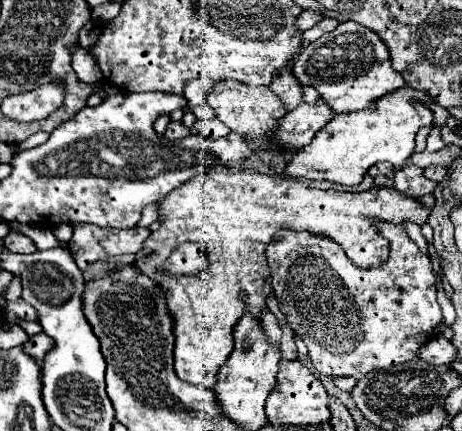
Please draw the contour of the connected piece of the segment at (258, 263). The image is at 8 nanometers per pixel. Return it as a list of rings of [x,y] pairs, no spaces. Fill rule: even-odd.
[[[224,168],[212,174],[200,174],[174,190],[160,204],[162,224],[158,230],[130,228],[110,230],[92,224],[74,226],[68,250],[80,270],[86,270],[94,260],[110,260],[118,254],[136,254],[136,268],[156,278],[166,288],[166,302],[170,314],[174,314],[174,370],[180,380],[188,384],[200,384],[212,388],[218,378],[218,370],[232,354],[232,328],[244,312],[260,318],[260,310],[266,306],[266,296],[272,286],[268,282],[266,246],[272,236],[282,230],[310,230],[330,236],[344,246],[346,256],[360,268],[378,268],[388,260],[388,242],[378,236],[372,226],[374,220],[388,220],[402,224],[404,220],[424,224],[430,210],[422,208],[414,198],[400,194],[394,188],[380,186],[366,192],[336,192],[308,188],[294,178],[266,176],[250,170]],[[182,242],[200,242],[208,252],[208,266],[200,278],[180,276],[166,278],[158,270],[168,254]]]

